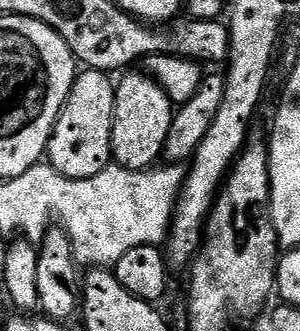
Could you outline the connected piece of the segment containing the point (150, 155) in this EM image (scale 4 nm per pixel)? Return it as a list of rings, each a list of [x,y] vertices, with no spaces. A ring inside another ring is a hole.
[[[131,70],[115,85],[115,109],[113,110],[113,130],[111,131],[111,154],[114,163],[128,168],[130,172],[144,171],[156,163],[158,156],[164,155],[169,138],[169,126],[173,115],[173,105],[165,90],[156,80],[139,70]]]

